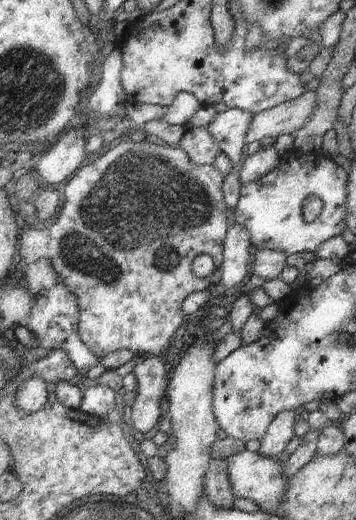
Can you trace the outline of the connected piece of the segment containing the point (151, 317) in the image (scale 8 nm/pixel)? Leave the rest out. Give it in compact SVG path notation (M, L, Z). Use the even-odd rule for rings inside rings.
M134 139L123 140L107 151L104 156L96 159L91 164L84 164L80 167L78 174L70 180L64 187L63 204L59 211L59 216L55 222L48 228L36 229L28 226L23 226L19 237L19 252L26 264L38 262L38 260L51 260L58 276L68 285L68 288L77 296L77 301L80 307L80 324L79 324L79 338L82 339L94 354L99 358L104 358L116 350L122 348L133 352L135 356L153 356L161 355L166 348L170 348L170 340L176 334L176 330L184 324L184 310L182 310L182 302L200 290L208 289L210 283L215 279L203 279L194 274L192 270L192 263L200 254L209 254L214 258L217 264L218 271L225 255L225 240L227 239L227 232L230 228L228 216L226 216L226 200L224 200L224 175L213 165L199 166L188 156L188 153L180 146L172 147L168 144L152 144L150 142L138 141Z

